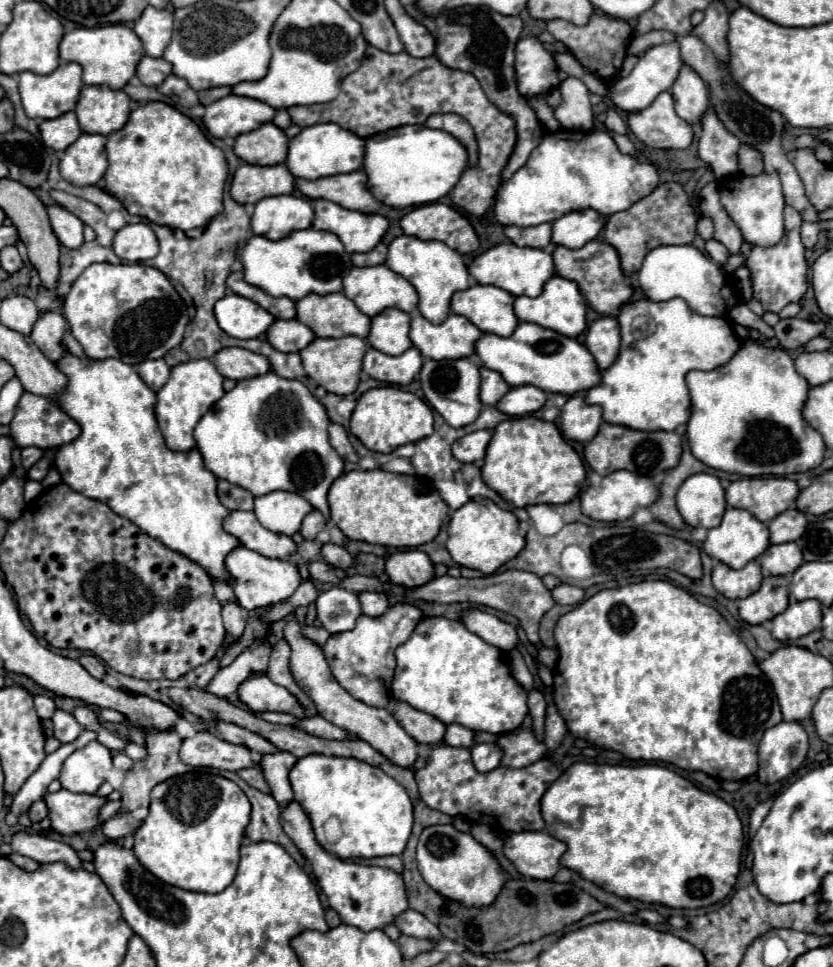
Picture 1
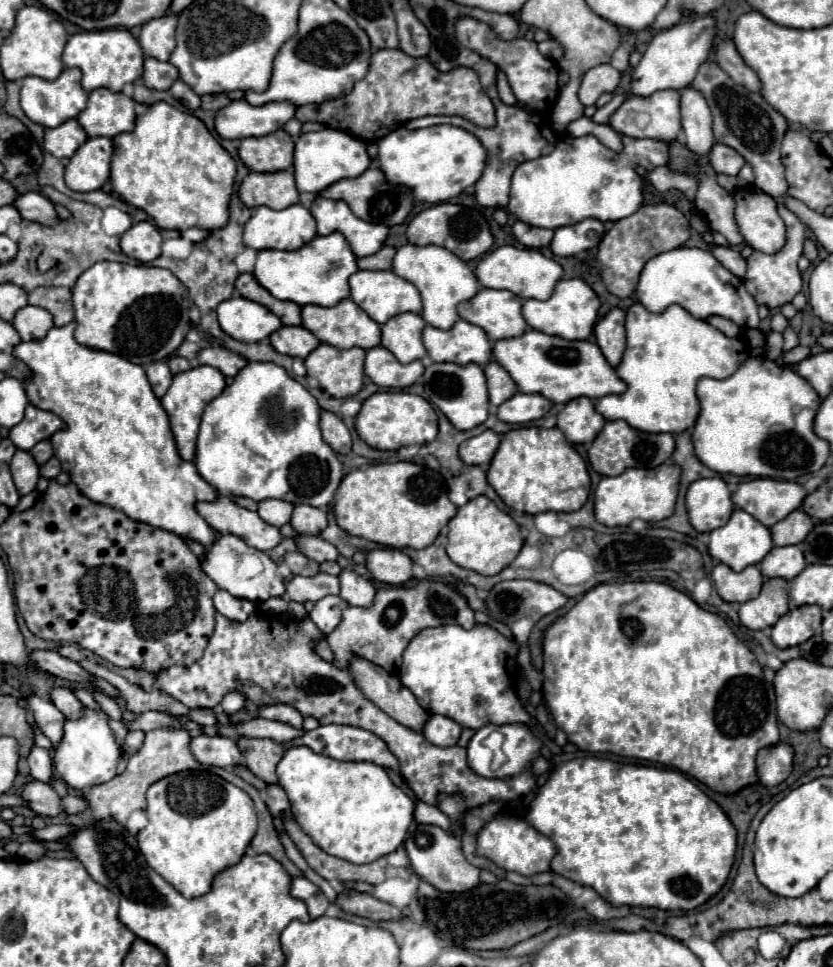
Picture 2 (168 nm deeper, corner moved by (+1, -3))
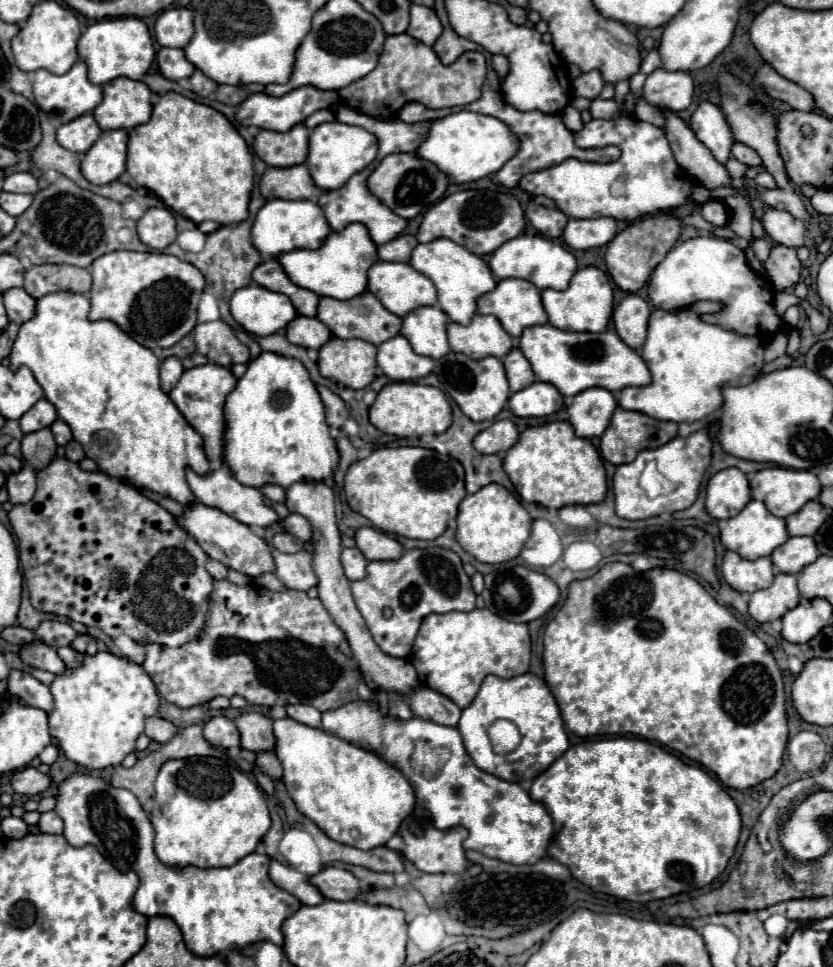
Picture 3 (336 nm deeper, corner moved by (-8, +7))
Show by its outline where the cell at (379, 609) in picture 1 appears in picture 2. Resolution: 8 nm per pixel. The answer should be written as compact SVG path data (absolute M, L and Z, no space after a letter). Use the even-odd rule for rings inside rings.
M342 569L338 579L340 579L340 597L346 603L368 607L374 601L376 589L372 585L372 579L366 579L366 575L358 575L352 569Z

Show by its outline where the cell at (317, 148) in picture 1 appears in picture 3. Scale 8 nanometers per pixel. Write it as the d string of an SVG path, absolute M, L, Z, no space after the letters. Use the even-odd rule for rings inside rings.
M331 121L331 123L321 123L311 131L307 167L319 189L323 191L339 189L347 183L351 175L367 167L375 159L375 155L377 155L377 139L371 133L367 133L361 127Z

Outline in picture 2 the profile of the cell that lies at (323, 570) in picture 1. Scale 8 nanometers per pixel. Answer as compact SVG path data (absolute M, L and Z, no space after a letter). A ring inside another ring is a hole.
M292 551L292 553L284 553L284 563L288 565L288 569L294 575L314 575L318 573L318 563L306 559L302 553Z

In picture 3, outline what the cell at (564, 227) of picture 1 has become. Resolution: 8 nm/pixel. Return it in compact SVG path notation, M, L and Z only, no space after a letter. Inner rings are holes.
M611 217L597 219L569 219L563 241L571 249L593 249L607 245L617 233L617 223Z

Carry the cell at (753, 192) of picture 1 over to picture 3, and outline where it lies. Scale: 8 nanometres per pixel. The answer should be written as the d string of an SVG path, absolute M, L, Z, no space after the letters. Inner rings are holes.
M765 207L761 215L761 223L767 235L785 247L801 247L805 241L805 225L803 221L795 219L787 211L779 211L775 207Z

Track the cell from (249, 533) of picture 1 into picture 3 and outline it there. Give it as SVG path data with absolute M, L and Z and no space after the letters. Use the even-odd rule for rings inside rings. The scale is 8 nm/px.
M227 465L217 467L209 475L197 475L191 469L187 469L187 483L189 483L189 489L193 491L193 495L197 497L197 501L201 501L207 507L217 507L223 513L227 513L229 517L233 517L249 527L271 527L273 523L279 521L277 511L263 501L261 491L255 487L247 487L247 485L237 483Z

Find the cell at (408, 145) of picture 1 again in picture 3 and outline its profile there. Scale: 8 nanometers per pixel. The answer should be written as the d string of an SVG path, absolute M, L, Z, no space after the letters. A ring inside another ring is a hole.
M459 111L443 119L431 121L431 127L425 139L419 143L415 155L423 157L425 161L431 161L433 165L439 165L439 169L447 173L451 183L461 185L497 173L503 167L503 163L511 159L511 155L515 155L515 151L517 137L509 131L509 127L503 121L481 113Z

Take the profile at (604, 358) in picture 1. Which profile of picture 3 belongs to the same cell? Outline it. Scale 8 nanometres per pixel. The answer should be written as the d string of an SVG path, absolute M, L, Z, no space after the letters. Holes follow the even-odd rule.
M627 295L613 313L613 325L619 339L629 345L631 349L639 351L645 343L647 333L647 319L649 319L651 307L647 301L643 301L639 295Z

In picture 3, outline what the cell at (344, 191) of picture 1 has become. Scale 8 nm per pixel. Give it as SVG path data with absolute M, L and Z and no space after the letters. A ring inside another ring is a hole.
M413 153L387 155L367 179L369 193L375 195L383 205L387 205L395 215L399 215L403 219L413 219L421 211L425 211L433 203L437 203L443 197L447 185L449 185L447 175L443 175L429 161L417 159Z

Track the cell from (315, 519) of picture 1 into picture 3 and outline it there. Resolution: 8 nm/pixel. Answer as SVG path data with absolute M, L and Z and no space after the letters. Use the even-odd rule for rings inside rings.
M295 483L295 485L287 487L285 505L289 507L289 511L299 513L305 519L309 519L309 523L313 525L313 547L315 547L313 569L319 577L319 583L317 583L319 599L323 601L325 609L331 613L333 621L343 629L343 633L345 633L345 637L351 645L353 659L359 663L361 673L367 679L371 679L385 693L399 693L401 697L407 699L407 693L411 693L411 689L415 689L415 685L421 685L415 667L407 659L385 655L375 645L375 641L373 641L373 637L371 637L371 633L369 633L353 597L351 597L351 581L345 577L341 561L339 561L339 557L341 557L341 535L339 535L339 529L337 529L333 489L325 483Z

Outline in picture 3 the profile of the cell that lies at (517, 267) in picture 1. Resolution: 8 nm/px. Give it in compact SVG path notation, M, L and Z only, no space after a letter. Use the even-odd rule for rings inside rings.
M519 235L507 243L503 243L489 261L489 267L497 279L507 279L507 277L517 277L531 281L537 289L567 289L575 269L577 261L575 257L559 243L553 243L547 237L541 235Z

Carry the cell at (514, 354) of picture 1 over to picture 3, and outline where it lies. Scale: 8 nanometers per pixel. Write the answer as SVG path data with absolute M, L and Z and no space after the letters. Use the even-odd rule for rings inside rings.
M549 323L535 325L523 329L519 349L531 363L535 379L555 385L563 395L577 395L589 387L603 387L615 393L623 387L639 387L651 381L651 373L641 355L627 347L611 329L601 333L575 333L555 329Z

